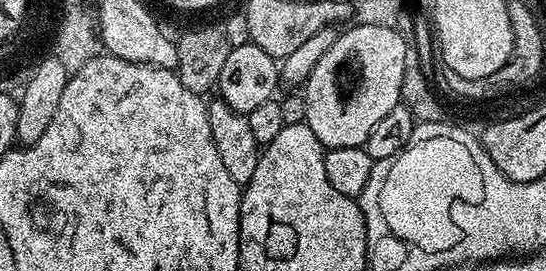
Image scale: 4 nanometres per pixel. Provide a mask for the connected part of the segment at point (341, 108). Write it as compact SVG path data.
M359 22L356 28L340 31L333 46L321 55L305 83L307 98L306 124L317 134L317 138L328 148L341 146L366 145L369 134L373 134L373 126L393 110L393 106L401 103L401 78L405 74L405 54L409 47L408 37L399 33L398 27L388 26L383 22Z

